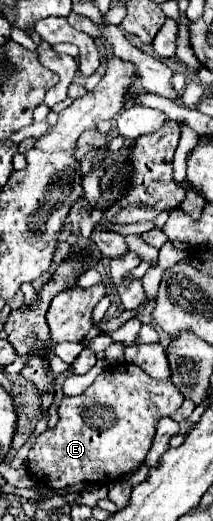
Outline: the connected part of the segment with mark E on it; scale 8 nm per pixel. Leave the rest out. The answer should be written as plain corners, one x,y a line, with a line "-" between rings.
116,364
100,374
82,394
62,398
58,424
40,434
28,454
28,470
50,488
76,482
112,482
144,462
156,424
180,408
184,396
172,382
152,380
134,364

